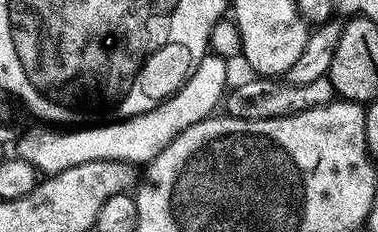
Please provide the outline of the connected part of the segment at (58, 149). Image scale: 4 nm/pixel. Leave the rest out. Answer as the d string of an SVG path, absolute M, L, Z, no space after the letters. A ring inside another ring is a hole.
M207 55L200 64L190 72L190 78L181 85L172 96L161 105L140 114L138 117L114 119L109 123L94 123L89 127L78 127L75 133L26 133L19 136L17 156L32 163L42 175L53 175L80 163L93 161L129 161L131 163L149 163L176 139L188 127L200 123L223 104L228 92L226 85L225 57ZM94 125L94 126L93 126ZM90 128L91 129L86 129Z

